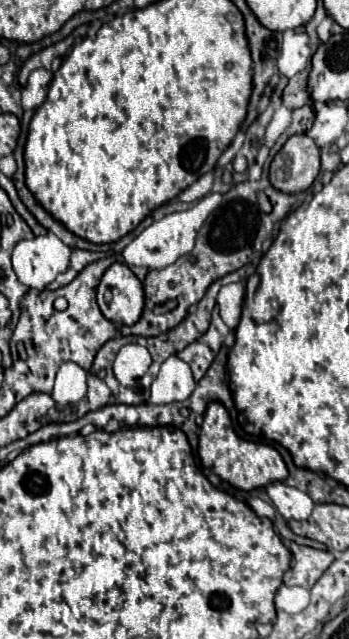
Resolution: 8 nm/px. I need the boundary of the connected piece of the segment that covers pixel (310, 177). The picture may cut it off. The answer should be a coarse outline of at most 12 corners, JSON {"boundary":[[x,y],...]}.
{"boundary":[[291,136],[269,166],[271,186],[307,190],[319,174],[319,148]]}

